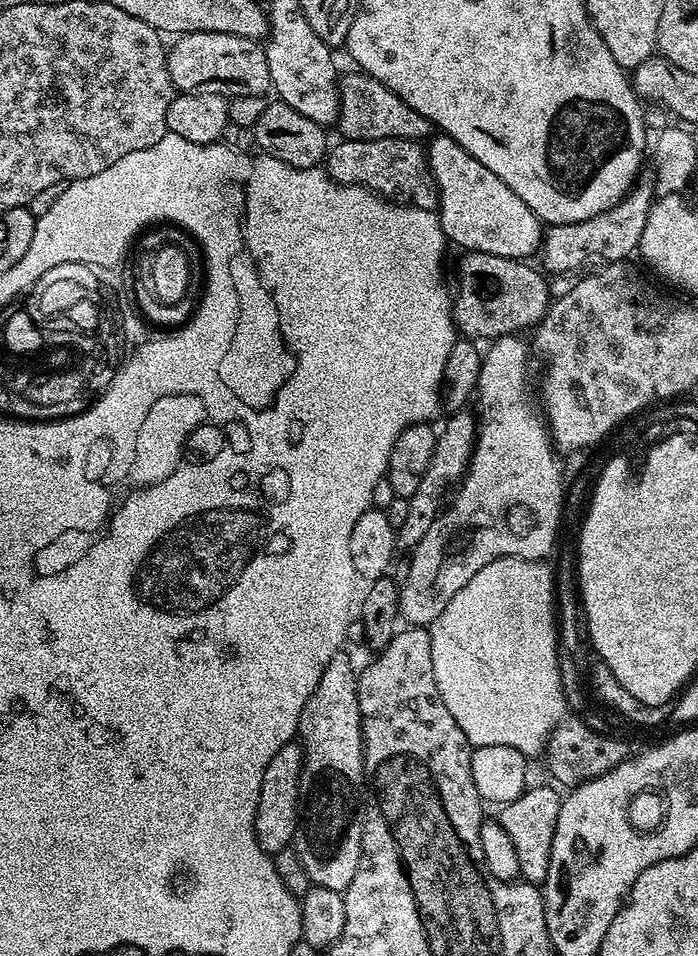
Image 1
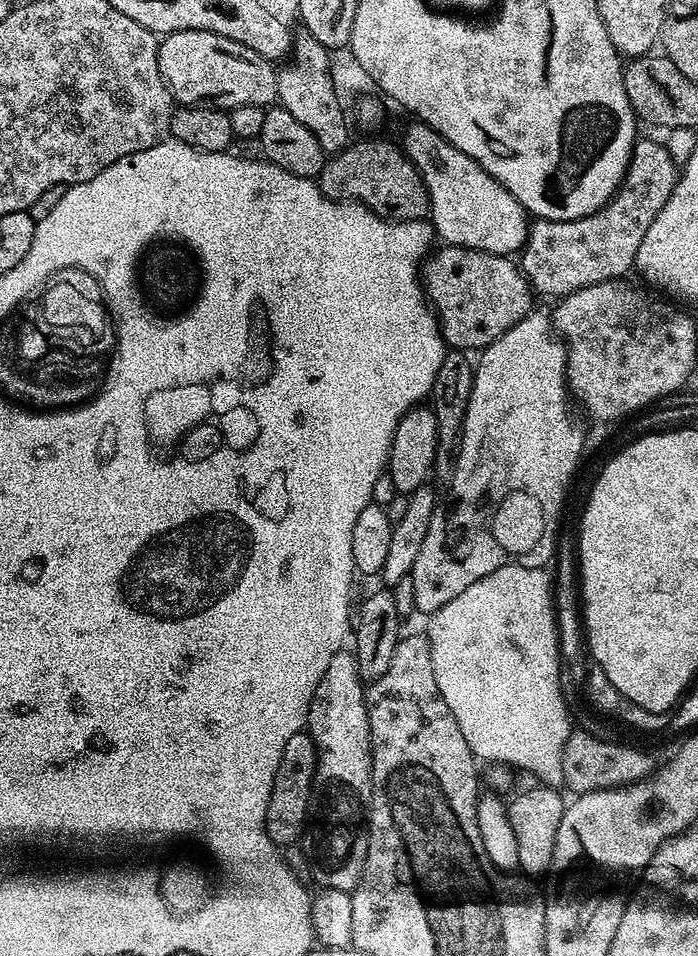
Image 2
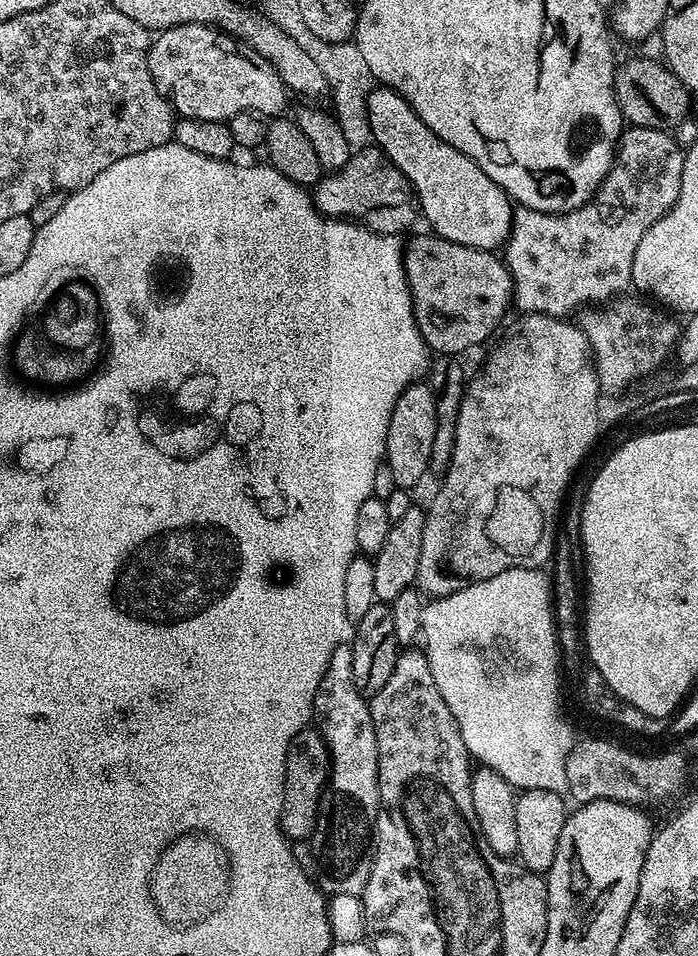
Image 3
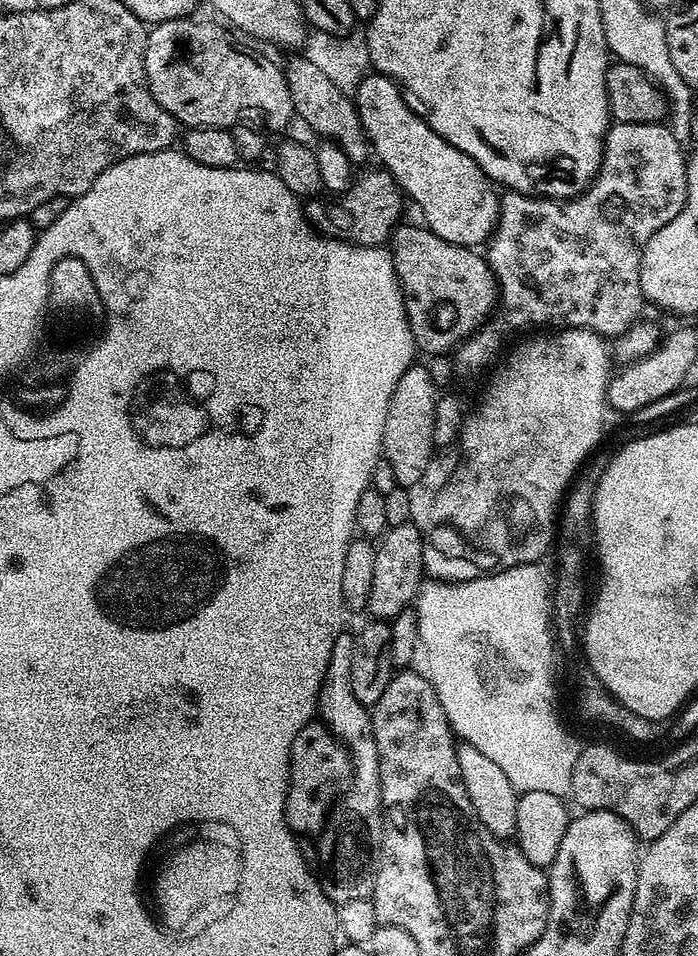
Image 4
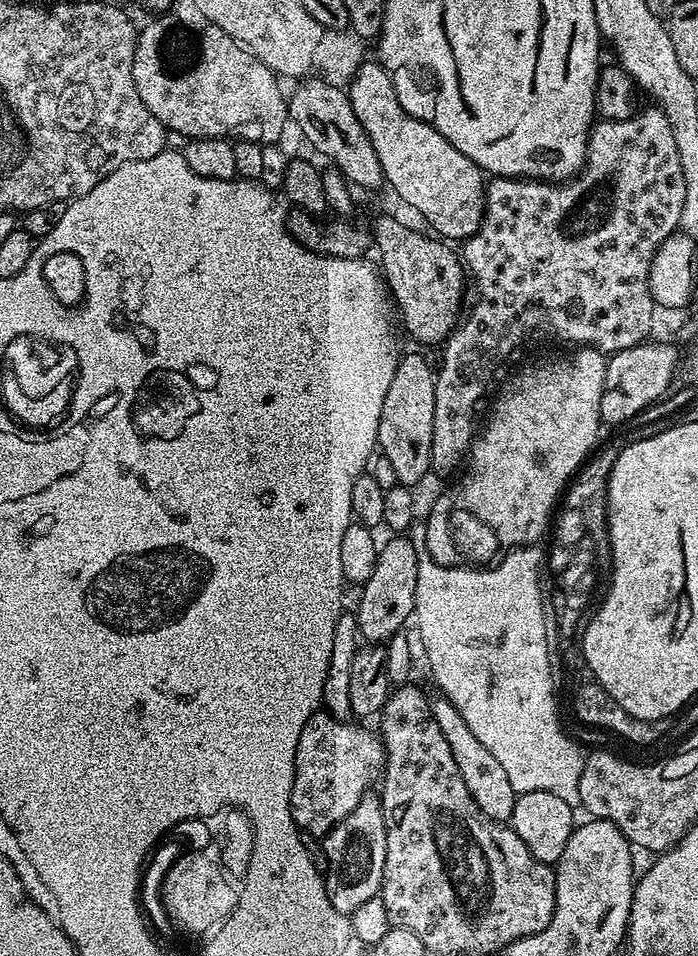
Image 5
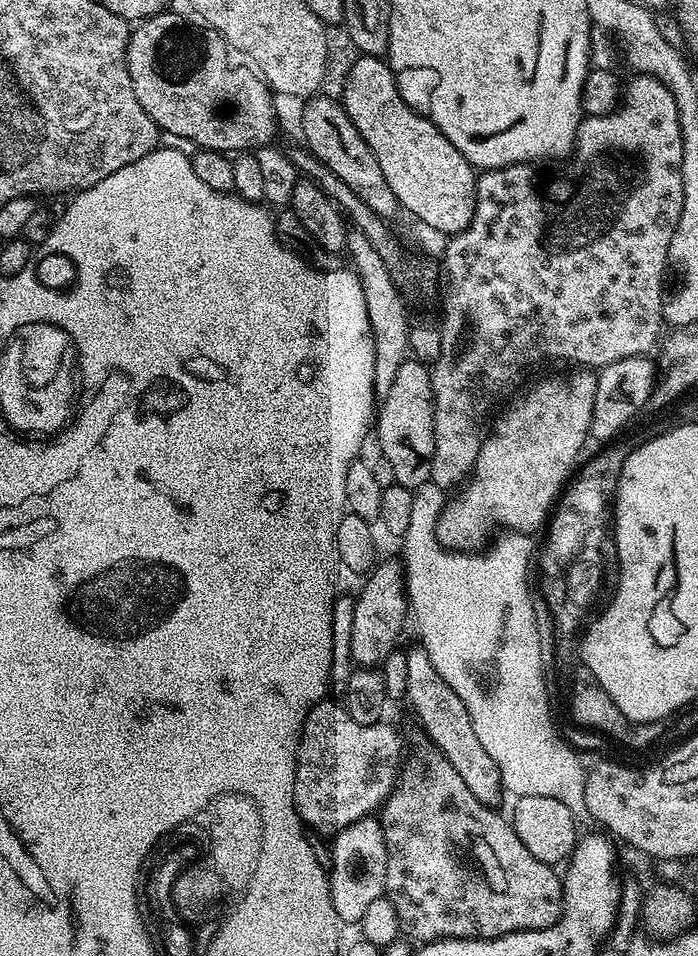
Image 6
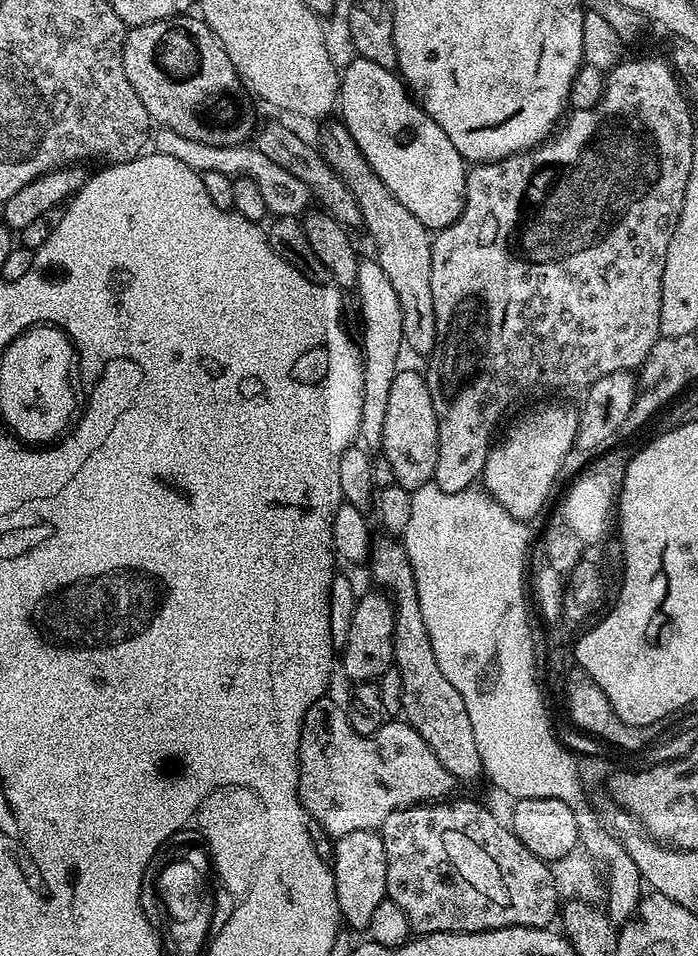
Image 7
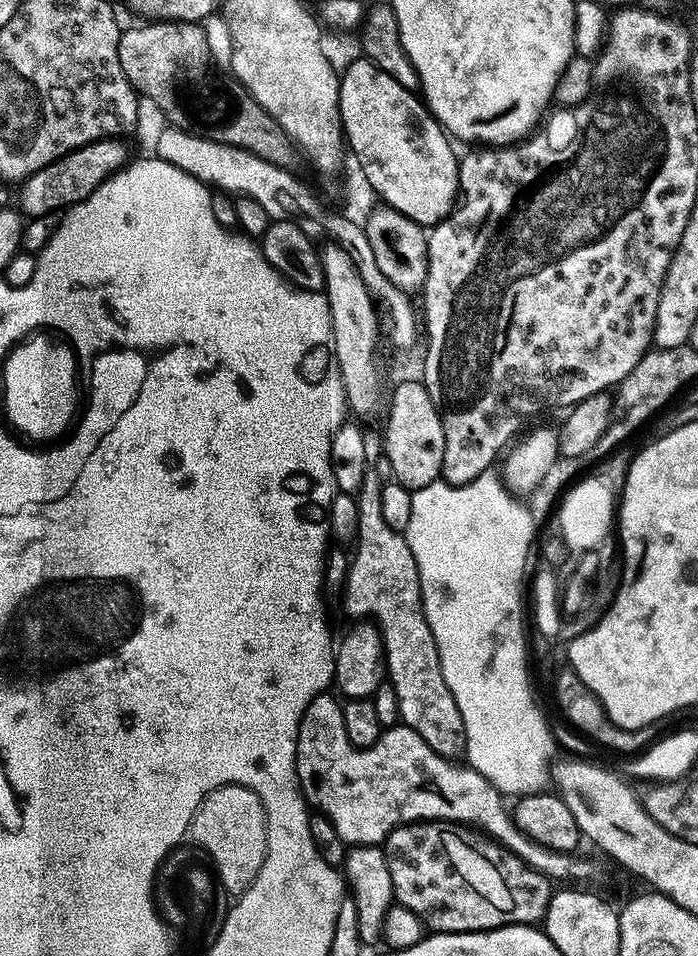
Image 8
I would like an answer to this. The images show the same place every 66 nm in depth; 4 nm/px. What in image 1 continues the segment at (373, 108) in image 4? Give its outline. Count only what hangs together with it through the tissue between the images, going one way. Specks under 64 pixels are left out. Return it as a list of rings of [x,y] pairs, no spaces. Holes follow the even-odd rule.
[[[443,134],[433,135],[427,141],[426,151],[428,165],[440,192],[440,225],[453,245],[457,244],[460,250],[498,254],[511,260],[532,258],[528,256],[541,251],[540,217],[532,213],[530,206],[526,206],[526,202],[522,202],[522,198],[518,198],[494,170],[486,170],[478,158]]]

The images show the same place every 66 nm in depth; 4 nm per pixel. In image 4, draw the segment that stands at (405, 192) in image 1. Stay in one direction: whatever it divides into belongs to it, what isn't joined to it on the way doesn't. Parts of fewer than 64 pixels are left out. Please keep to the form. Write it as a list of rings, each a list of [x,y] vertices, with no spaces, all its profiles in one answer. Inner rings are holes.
[[[376,166],[373,172],[364,172],[353,179],[349,188],[337,195],[332,201],[333,204],[316,204],[320,202],[312,202],[307,205],[306,215],[313,228],[324,234],[335,233],[337,228],[339,239],[347,240],[349,244],[361,244],[362,246],[370,246],[378,248],[387,245],[392,239],[392,232],[396,229],[396,225],[401,223],[404,212],[404,204],[406,205],[406,197],[396,184],[396,179],[390,173],[384,171],[383,167]]]

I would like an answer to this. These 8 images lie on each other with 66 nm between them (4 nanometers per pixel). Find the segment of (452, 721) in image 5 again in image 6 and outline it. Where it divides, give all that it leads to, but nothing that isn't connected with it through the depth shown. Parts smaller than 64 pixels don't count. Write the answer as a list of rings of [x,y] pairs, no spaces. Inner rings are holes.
[[[423,646],[415,647],[408,648],[406,652],[408,655],[406,704],[412,707],[412,712],[416,715],[417,722],[424,727],[425,734],[429,736],[425,737],[432,747],[437,748],[444,755],[446,762],[450,762],[454,770],[458,770],[458,775],[462,777],[462,782],[466,782],[470,794],[474,794],[474,798],[478,798],[478,802],[483,804],[499,805],[500,796],[505,795],[502,774],[498,774],[498,764],[494,762],[494,758],[490,758],[482,742],[478,742],[478,734],[474,734],[474,722],[470,722],[470,710],[462,706],[462,698],[458,698],[458,694],[454,694],[454,690],[446,686],[442,674],[434,670],[434,662],[430,662]]]

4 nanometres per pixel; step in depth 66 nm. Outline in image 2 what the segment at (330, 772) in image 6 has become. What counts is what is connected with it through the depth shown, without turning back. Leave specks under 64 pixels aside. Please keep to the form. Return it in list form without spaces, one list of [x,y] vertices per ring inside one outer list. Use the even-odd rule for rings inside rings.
[[[307,730],[293,734],[282,750],[282,762],[274,778],[274,790],[270,794],[270,806],[266,810],[266,826],[277,846],[295,844],[303,837],[310,820],[312,803],[312,779],[316,773],[316,744]]]

